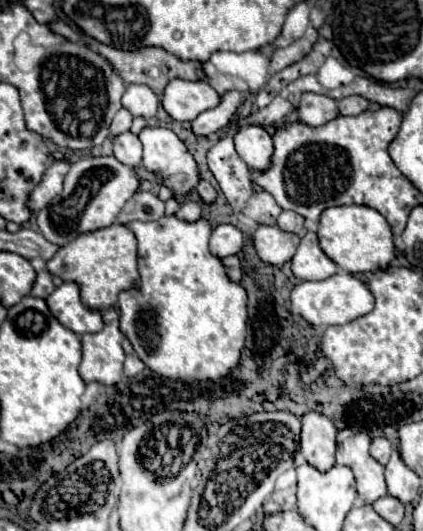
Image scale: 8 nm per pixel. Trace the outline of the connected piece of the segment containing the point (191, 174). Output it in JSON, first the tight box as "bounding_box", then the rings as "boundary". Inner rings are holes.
{"bounding_box":[138,127,200,195],"boundary":[[[144,127],[138,139],[144,145],[142,165],[148,171],[160,173],[164,185],[168,185],[174,195],[188,195],[196,187],[200,179],[196,161],[170,129]]]}

